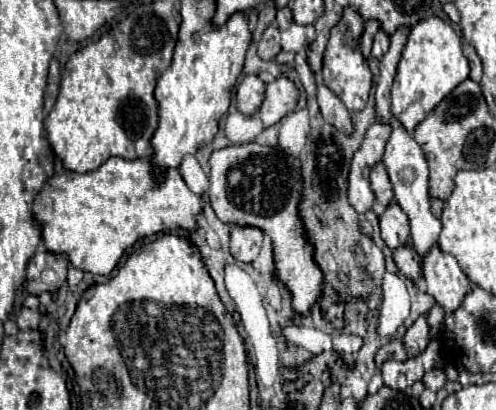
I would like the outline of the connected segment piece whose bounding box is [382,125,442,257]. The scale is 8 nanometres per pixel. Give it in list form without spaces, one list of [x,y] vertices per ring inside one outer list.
[[[400,125],[396,129],[392,129],[392,135],[386,143],[386,151],[384,151],[384,159],[382,163],[388,169],[388,177],[394,185],[394,195],[396,195],[396,203],[400,205],[400,209],[408,215],[410,219],[410,227],[412,227],[412,245],[414,251],[420,257],[426,257],[430,253],[430,249],[438,243],[438,235],[440,235],[440,219],[432,215],[430,211],[430,195],[428,195],[428,163],[426,157],[422,153],[422,149],[418,147],[418,143],[414,141],[412,135],[406,133],[406,129]]]

